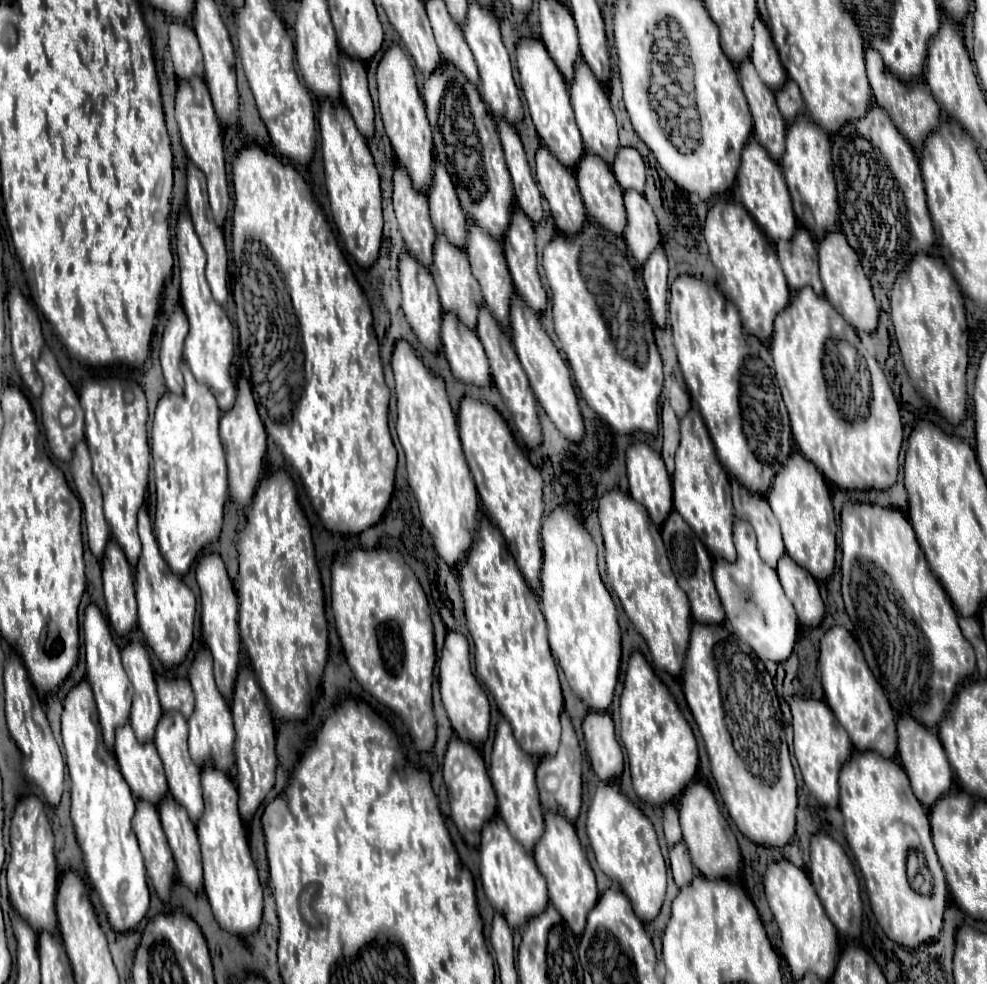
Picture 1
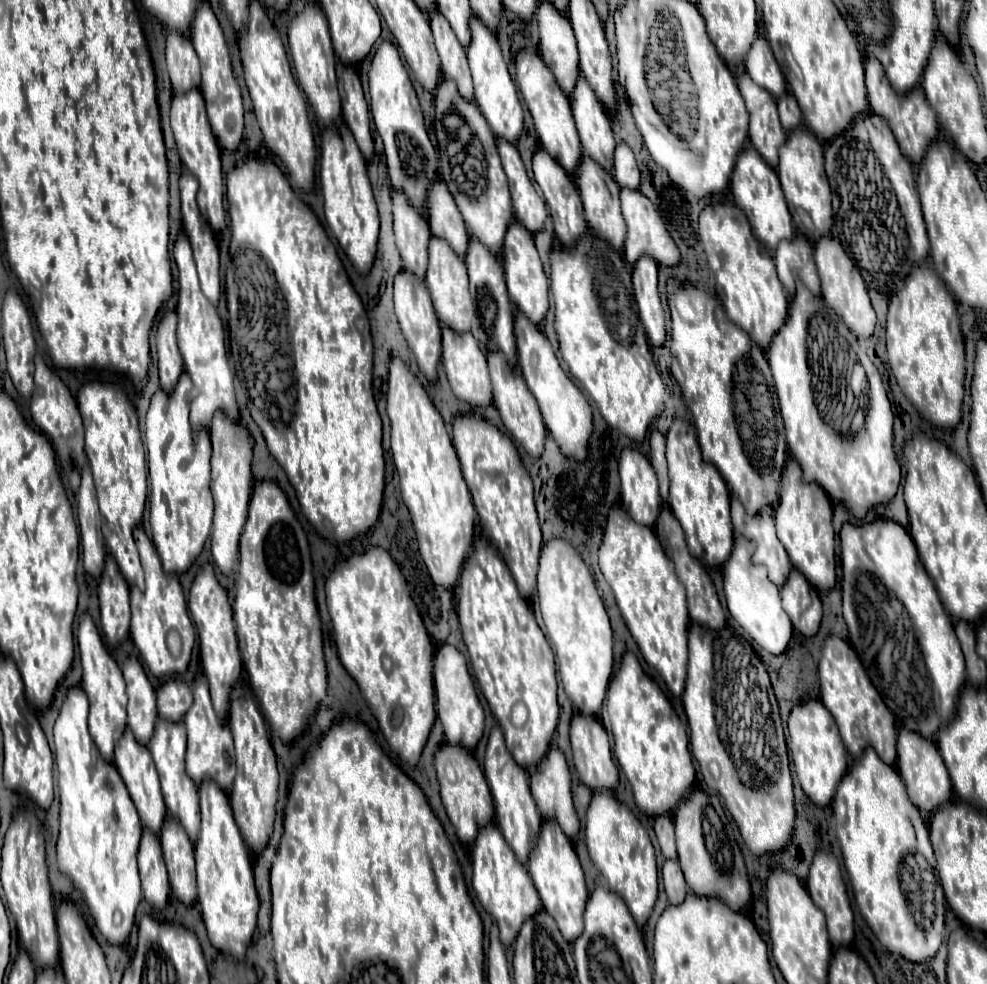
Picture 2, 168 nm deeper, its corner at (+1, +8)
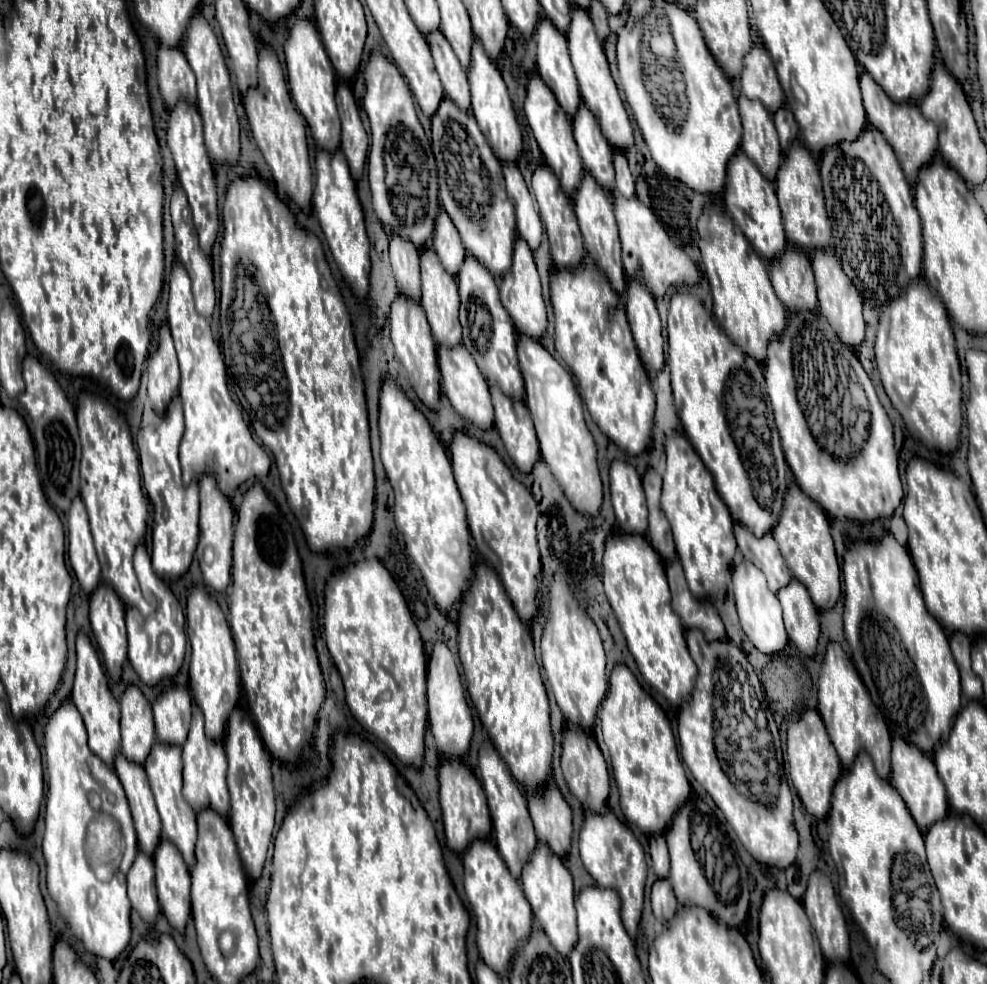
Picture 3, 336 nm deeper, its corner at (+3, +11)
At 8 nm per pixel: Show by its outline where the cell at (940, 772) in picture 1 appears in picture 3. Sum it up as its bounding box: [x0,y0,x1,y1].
[891,737,949,829]

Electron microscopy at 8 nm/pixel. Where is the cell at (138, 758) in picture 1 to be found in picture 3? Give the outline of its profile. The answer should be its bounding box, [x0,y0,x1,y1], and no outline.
[115,753,161,855]

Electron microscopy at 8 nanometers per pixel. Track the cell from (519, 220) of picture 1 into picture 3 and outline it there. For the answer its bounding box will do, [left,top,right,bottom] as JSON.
[499,237,547,339]

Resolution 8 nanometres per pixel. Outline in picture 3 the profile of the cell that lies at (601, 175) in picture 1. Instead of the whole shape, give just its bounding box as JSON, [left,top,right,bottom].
[573,171,627,293]

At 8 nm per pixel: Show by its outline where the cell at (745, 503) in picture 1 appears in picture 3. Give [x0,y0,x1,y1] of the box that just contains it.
[735,523,791,593]

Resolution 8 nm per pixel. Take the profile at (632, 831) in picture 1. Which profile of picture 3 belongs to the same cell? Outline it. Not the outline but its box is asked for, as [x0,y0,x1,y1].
[579,809,647,939]

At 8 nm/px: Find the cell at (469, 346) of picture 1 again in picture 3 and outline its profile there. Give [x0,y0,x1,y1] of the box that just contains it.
[439,345,493,429]

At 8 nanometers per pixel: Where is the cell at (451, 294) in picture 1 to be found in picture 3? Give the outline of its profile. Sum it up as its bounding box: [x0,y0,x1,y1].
[421,249,461,345]

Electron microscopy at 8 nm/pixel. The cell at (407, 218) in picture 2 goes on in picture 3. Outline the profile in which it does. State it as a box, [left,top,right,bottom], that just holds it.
[389,235,421,301]

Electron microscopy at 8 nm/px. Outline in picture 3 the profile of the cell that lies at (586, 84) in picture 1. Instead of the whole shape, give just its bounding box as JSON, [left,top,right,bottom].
[573,103,613,191]

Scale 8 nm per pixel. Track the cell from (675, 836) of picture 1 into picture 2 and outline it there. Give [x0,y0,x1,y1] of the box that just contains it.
[655,816,677,860]

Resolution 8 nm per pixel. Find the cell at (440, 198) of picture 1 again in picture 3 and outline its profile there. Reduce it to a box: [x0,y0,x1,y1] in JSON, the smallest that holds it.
[433,209,465,275]

